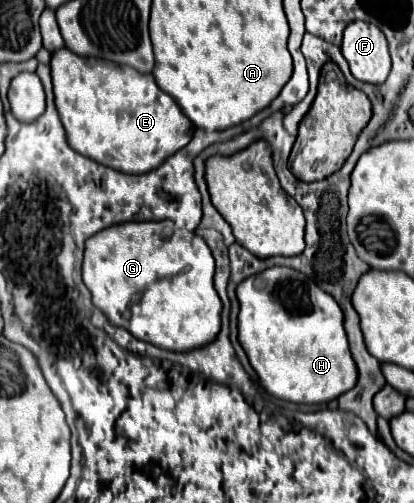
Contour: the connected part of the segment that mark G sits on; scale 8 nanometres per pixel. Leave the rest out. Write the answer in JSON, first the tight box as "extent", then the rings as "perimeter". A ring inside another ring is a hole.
{"extent":[82,222,222,352],"perimeter":[[[122,222],[114,224],[86,242],[82,278],[92,292],[92,302],[112,324],[132,332],[138,340],[172,352],[190,352],[208,344],[220,332],[222,300],[214,288],[214,258],[198,234],[184,234],[172,222]]]}

